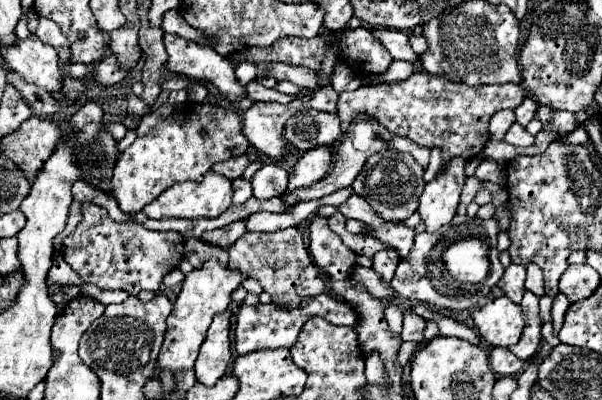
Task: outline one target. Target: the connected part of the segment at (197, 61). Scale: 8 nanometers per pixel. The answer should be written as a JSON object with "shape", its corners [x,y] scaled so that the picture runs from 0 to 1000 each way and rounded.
{"shape":[[[272,88],[272,113],[279,128],[279,173],[289,183],[302,183],[322,198],[336,198],[346,203],[349,213],[355,213],[382,258],[395,258],[402,248],[409,248],[409,218],[392,198],[389,188],[389,163],[379,143],[362,138],[352,118],[329,118],[329,108],[316,108],[309,98],[296,98],[296,88]]]}

